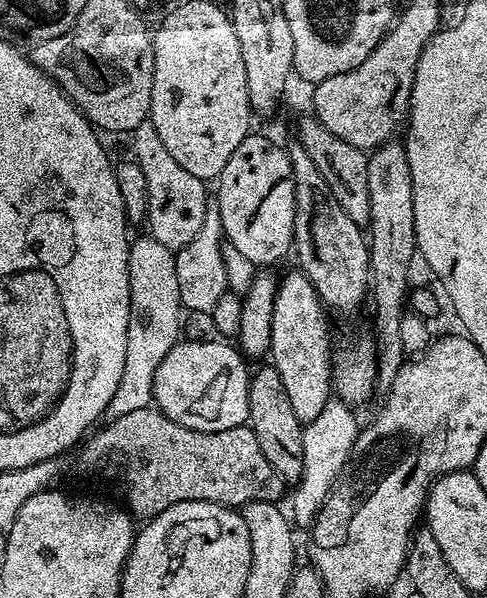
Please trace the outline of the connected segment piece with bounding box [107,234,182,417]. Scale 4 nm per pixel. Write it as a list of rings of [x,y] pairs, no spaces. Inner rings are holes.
[[[143,234],[128,246],[128,273],[130,274],[130,318],[126,330],[126,366],[122,382],[107,410],[109,417],[130,414],[153,403],[154,374],[182,336],[182,307],[179,298],[176,252],[168,249],[149,234]]]

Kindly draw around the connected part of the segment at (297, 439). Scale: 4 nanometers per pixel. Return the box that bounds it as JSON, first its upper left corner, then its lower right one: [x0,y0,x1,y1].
[248,362,303,482]

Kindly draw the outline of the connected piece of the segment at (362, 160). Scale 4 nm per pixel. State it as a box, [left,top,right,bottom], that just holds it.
[297,114,370,227]

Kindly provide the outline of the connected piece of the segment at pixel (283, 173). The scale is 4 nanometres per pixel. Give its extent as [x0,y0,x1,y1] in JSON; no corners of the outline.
[214,134,294,266]

